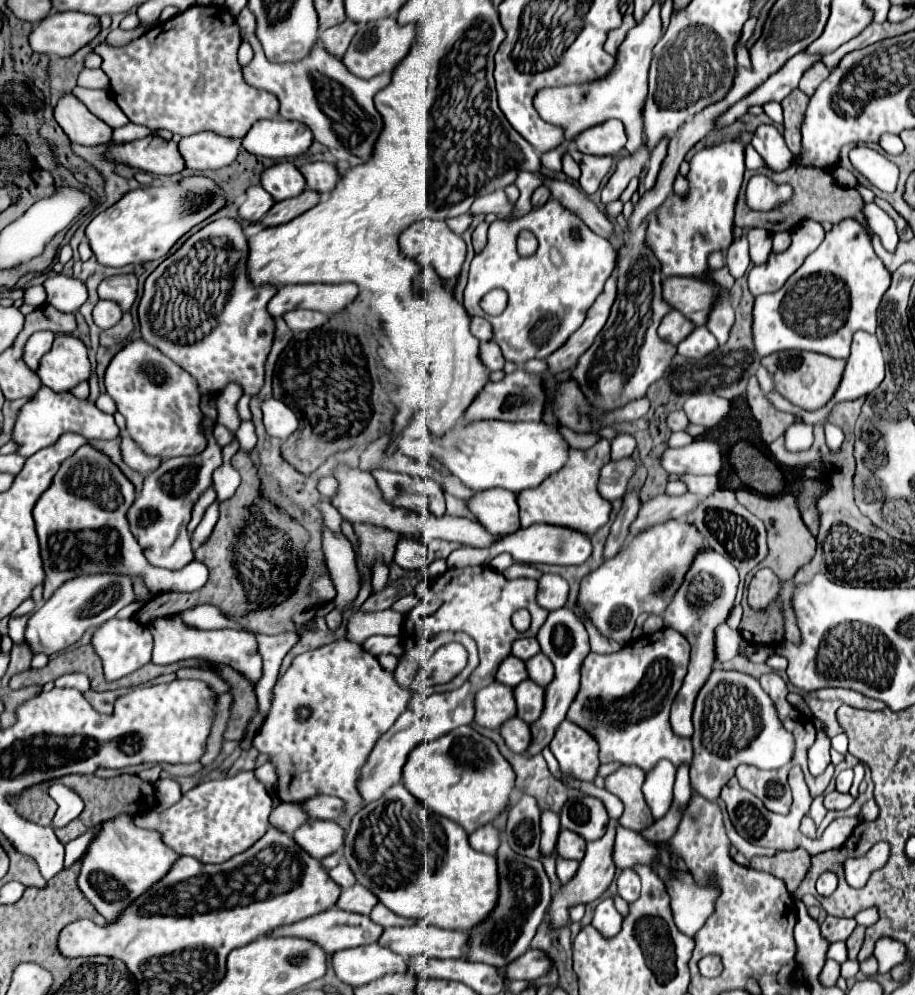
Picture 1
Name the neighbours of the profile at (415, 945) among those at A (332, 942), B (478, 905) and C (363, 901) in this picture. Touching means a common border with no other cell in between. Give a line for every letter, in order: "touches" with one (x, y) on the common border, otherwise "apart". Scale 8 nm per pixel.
A: touches (379, 935)
B: touches (443, 927)
C: apart

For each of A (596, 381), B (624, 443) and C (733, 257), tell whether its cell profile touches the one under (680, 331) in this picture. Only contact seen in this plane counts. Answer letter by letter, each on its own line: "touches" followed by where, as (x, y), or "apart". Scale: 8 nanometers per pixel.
A: touches (660, 335)
B: apart
C: apart

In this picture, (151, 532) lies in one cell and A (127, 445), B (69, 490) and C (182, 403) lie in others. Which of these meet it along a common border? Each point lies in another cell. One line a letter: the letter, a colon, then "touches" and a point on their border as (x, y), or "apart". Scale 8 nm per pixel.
A: touches (154, 469)
B: touches (132, 533)
C: touches (195, 454)

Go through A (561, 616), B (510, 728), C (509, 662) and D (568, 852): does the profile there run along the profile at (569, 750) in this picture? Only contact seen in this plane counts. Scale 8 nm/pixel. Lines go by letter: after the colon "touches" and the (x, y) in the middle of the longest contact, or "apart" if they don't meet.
A: touches (554, 731)
B: apart
C: apart
D: apart

